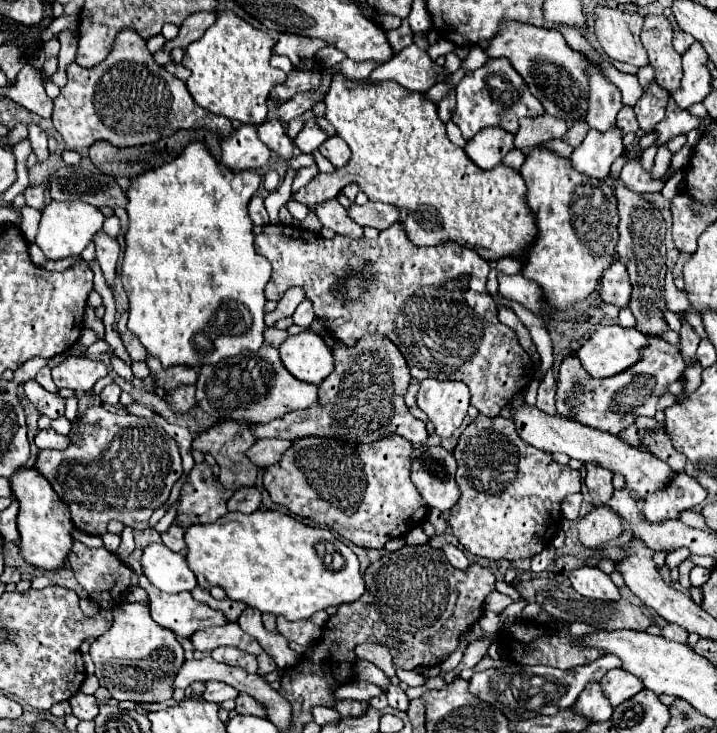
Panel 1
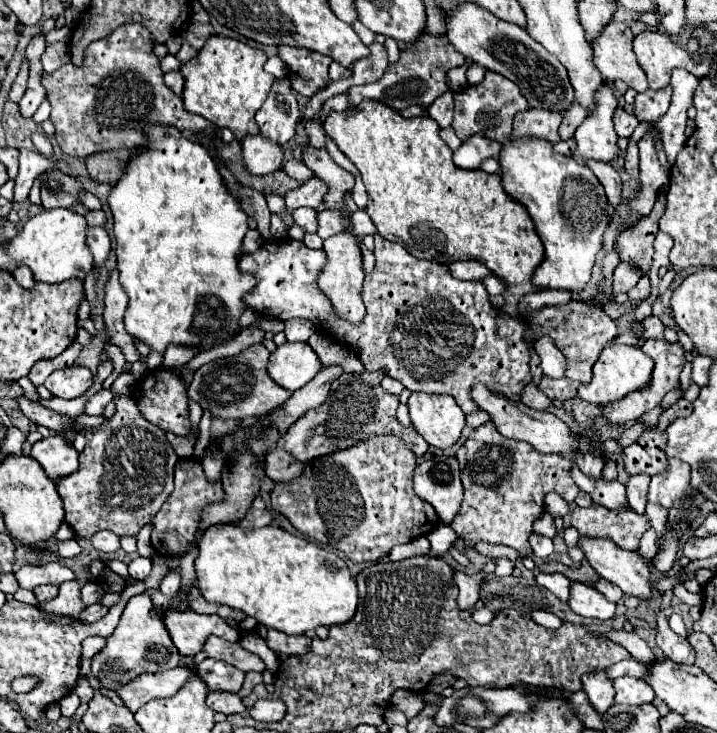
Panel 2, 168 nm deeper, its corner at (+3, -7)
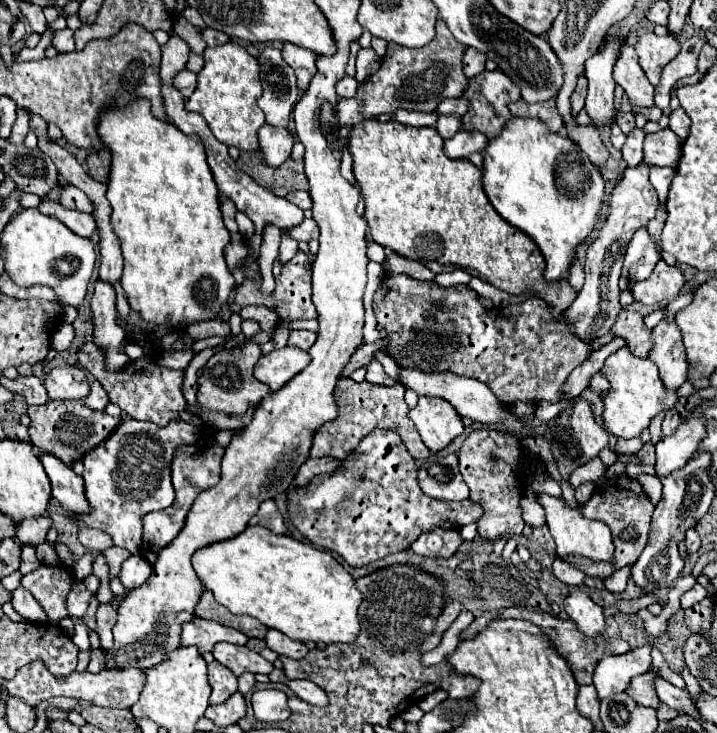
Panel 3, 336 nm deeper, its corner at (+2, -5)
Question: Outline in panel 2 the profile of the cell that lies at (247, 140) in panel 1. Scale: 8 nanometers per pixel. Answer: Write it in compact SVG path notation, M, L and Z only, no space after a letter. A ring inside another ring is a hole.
M248 134L240 142L242 146L242 158L244 166L250 174L256 176L266 176L274 170L280 170L282 166L282 148L270 144L264 136Z

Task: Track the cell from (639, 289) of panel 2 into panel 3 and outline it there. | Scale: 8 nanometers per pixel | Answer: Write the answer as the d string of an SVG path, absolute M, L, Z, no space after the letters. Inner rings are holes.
M659 260L649 278L633 286L633 296L641 304L665 304L679 296L685 286L685 278L679 266L667 266L665 260Z

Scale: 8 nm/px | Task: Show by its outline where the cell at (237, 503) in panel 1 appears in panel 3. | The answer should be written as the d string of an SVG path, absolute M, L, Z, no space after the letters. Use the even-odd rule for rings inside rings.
M273 500L263 502L261 508L259 508L259 512L251 518L249 524L255 524L255 526L259 524L259 526L275 532L275 534L287 534L287 526L283 522L283 516L279 514L279 510L277 510L277 506L275 506Z

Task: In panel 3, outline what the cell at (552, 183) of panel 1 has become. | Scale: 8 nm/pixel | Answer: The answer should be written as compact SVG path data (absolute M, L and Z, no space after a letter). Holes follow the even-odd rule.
M511 118L481 154L483 190L497 214L537 244L547 264L547 280L567 276L579 242L595 230L605 198L595 164L565 134L551 132L535 118Z

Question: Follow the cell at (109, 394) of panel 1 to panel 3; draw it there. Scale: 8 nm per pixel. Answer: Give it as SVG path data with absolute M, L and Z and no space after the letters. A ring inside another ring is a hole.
M93 382L91 392L83 402L85 402L85 406L89 406L93 410L105 410L105 406L109 404L109 396L107 396L107 392L103 390L103 386L99 382Z

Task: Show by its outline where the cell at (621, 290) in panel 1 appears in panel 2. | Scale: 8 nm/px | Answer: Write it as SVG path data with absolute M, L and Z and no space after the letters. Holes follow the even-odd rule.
M618 264L614 268L614 284L612 284L612 296L618 296L622 292L628 292L630 288L634 288L638 284L640 276L638 272L634 272L634 268L630 268L630 264Z

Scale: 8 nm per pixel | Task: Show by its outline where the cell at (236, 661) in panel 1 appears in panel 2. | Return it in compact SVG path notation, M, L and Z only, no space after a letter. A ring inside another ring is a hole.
M206 658L198 664L200 678L208 684L210 690L224 690L224 692L238 692L244 684L244 672L226 664L222 660Z

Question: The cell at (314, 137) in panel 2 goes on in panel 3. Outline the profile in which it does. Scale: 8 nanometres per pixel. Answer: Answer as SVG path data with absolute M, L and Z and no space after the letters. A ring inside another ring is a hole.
M441 18L437 20L437 34L431 44L415 50L399 44L389 44L387 54L381 60L381 68L359 86L357 96L351 98L351 102L337 102L337 116L333 114L331 106L323 106L323 128L333 128L337 120L341 122L341 126L347 126L349 122L375 118L379 114L391 114L397 108L435 112L441 100L459 98L469 86L469 78L463 74L463 54L465 46L453 38Z

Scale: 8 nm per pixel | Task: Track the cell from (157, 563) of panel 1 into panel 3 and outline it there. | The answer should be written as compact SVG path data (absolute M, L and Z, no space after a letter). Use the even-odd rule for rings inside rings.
M129 556L119 572L119 580L125 586L125 590L141 586L143 582L147 582L149 576L151 576L151 564L141 556Z

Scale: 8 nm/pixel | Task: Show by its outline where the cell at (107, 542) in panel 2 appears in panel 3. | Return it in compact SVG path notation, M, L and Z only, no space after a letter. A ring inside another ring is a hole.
M79 528L77 538L89 552L103 552L109 546L113 546L111 536L103 534L101 530L95 530L95 528Z

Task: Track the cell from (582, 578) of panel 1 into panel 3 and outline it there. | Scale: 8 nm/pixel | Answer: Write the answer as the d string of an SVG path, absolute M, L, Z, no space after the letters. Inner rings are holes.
M577 590L565 598L565 612L577 630L589 638L597 638L605 630L603 608L597 606L585 592Z

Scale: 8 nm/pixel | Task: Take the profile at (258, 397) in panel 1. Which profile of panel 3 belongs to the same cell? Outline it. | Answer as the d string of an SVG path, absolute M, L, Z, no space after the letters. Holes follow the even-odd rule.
M247 342L245 346L237 346L233 350L219 350L217 354L213 354L205 364L203 374L199 376L197 404L195 406L187 404L185 410L193 416L197 416L203 410L217 410L229 416L233 414L241 416L247 412L249 406L257 406L269 394L269 386L253 378L253 366L259 356L261 356L261 348L255 342Z

